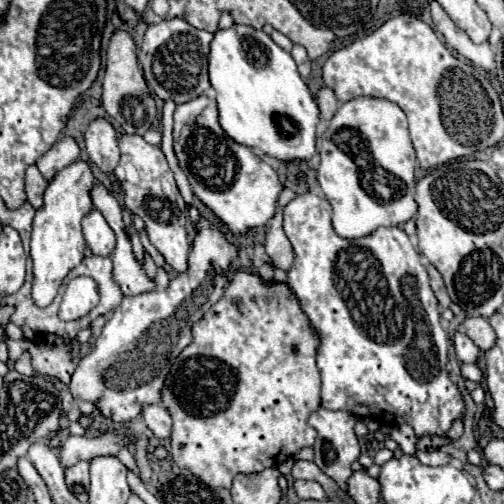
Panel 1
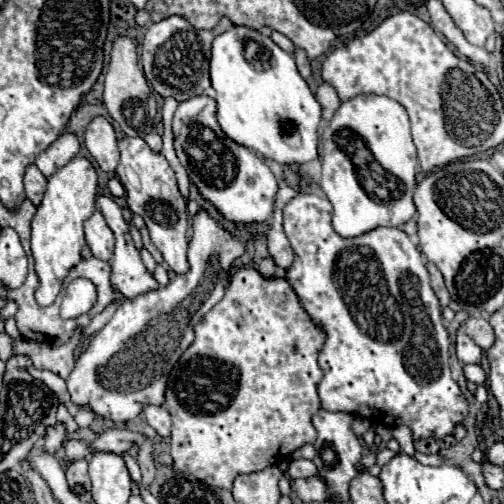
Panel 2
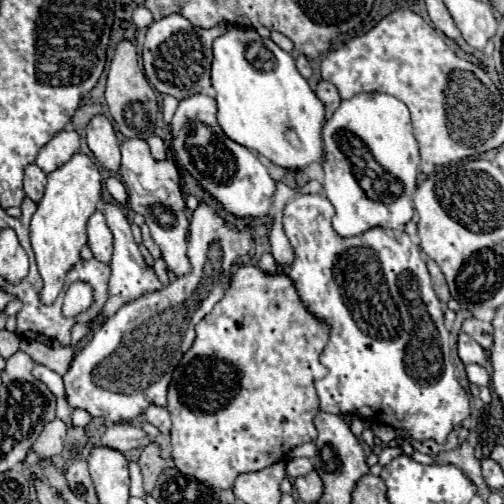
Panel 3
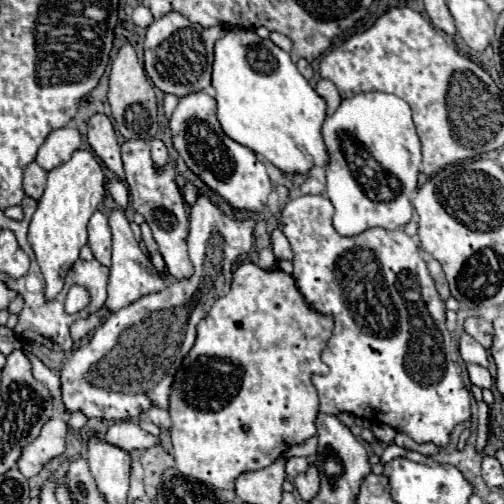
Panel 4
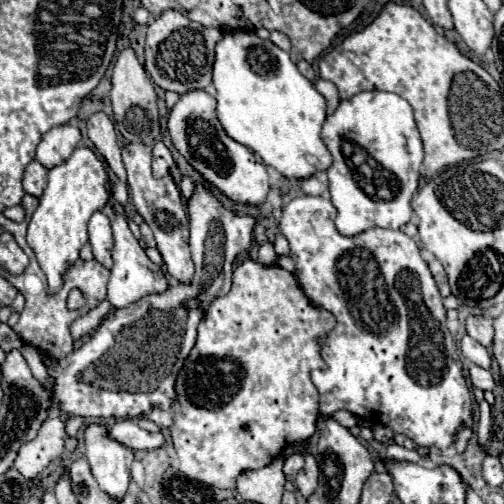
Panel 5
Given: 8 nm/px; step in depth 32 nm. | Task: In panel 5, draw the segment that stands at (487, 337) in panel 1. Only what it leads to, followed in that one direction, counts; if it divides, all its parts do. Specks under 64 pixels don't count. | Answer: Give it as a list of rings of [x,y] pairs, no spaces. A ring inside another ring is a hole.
[[[470,316],[466,320],[466,332],[478,340],[482,346],[490,348],[492,346],[492,338],[494,338],[494,328],[492,328],[492,320],[484,318],[484,316]]]

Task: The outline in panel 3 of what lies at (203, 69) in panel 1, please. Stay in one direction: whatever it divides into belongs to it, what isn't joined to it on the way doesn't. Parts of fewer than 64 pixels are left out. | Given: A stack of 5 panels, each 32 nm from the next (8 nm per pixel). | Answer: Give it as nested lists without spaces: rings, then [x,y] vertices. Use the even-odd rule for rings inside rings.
[[[170,14],[158,22],[152,22],[146,32],[142,60],[148,82],[160,94],[174,96],[184,100],[188,96],[200,94],[210,86],[210,64],[212,64],[212,42],[216,36],[226,32],[224,24],[218,24],[210,30],[192,26],[184,16]]]

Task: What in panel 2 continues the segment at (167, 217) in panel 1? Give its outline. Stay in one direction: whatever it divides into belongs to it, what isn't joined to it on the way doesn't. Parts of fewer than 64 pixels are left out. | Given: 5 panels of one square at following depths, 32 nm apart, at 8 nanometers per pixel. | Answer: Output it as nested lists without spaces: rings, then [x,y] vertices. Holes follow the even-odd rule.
[[[124,136],[120,140],[120,164],[116,168],[116,176],[122,182],[126,190],[126,204],[134,214],[140,214],[146,222],[146,228],[150,232],[152,244],[160,250],[164,256],[164,262],[176,272],[184,274],[188,272],[188,210],[186,210],[186,200],[178,192],[176,176],[166,158],[152,150],[140,136],[130,138]]]

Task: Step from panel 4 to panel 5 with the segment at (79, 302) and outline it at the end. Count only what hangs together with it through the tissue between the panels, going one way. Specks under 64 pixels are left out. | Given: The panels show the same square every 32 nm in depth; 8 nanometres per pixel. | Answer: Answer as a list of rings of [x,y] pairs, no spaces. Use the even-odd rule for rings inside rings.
[[[74,288],[68,294],[68,302],[66,304],[68,304],[68,310],[78,310],[78,308],[82,308],[86,304],[86,298],[84,298],[84,294],[78,288]]]

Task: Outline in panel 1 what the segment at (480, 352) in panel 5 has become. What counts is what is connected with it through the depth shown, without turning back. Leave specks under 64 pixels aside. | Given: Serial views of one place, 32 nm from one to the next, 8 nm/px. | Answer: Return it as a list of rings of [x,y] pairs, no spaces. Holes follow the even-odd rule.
[[[460,332],[454,334],[454,348],[456,348],[456,358],[460,362],[476,362],[480,356],[480,350],[472,344],[472,340]]]

